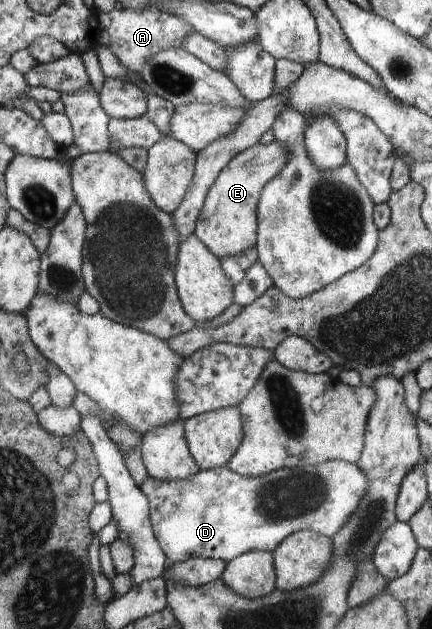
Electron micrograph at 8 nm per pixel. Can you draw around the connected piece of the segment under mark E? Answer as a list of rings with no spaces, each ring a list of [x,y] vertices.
[[[273,141],[269,145],[257,144],[245,150],[230,161],[230,164],[220,173],[218,180],[210,189],[209,195],[195,228],[198,238],[219,259],[228,258],[232,255],[244,254],[250,247],[256,247],[257,241],[257,206],[265,186],[282,172],[284,165],[288,162],[289,151],[279,142]]]

